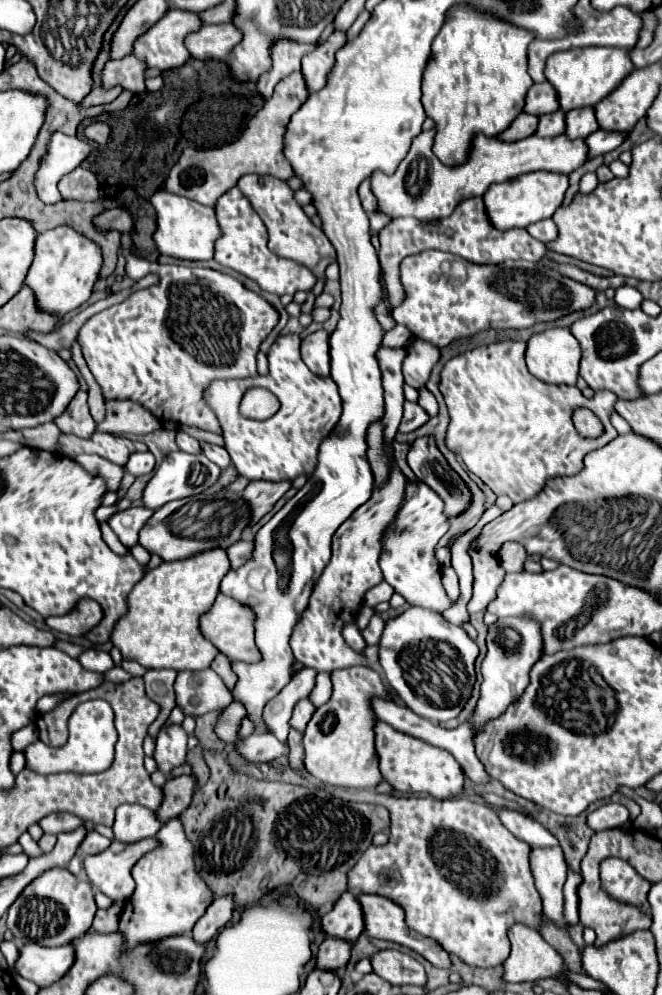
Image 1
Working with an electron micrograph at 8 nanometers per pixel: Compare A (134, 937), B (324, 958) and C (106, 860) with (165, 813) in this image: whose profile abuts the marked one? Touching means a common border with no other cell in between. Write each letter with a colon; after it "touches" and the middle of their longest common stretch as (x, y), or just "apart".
A: touches (170, 819)
B: apart
C: apart

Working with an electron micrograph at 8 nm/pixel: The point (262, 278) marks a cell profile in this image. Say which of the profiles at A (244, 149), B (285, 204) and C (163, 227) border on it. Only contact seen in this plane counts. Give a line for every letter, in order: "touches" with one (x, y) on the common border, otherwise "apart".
A: touches (223, 194)
B: touches (268, 236)
C: touches (219, 232)

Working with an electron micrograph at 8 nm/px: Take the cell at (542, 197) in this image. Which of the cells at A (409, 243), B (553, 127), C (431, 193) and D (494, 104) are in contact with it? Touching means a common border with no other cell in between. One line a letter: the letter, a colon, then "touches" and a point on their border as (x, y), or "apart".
A: touches (492, 225)
B: apart
C: touches (524, 173)
D: apart

